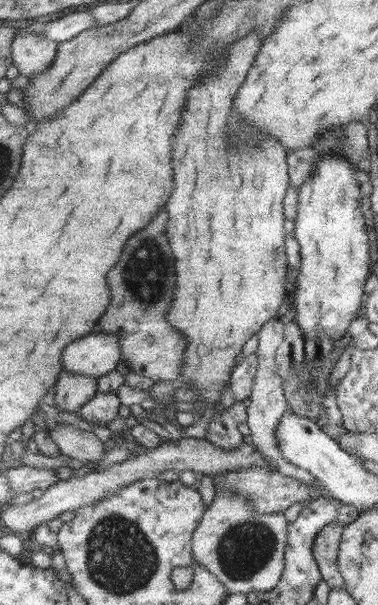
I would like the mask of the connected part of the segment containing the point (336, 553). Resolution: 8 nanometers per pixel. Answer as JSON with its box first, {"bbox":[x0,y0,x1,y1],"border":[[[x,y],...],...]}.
{"bbox":[313,522,345,589],"border":[[[339,522],[330,523],[316,535],[313,553],[316,563],[321,569],[324,581],[333,589],[345,589],[345,578],[340,569],[341,538],[344,525]]]}

